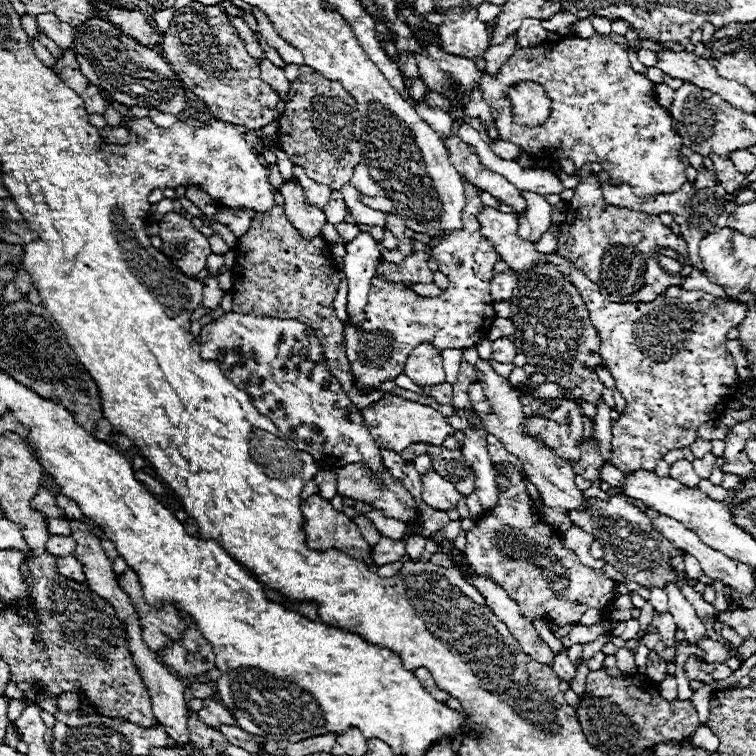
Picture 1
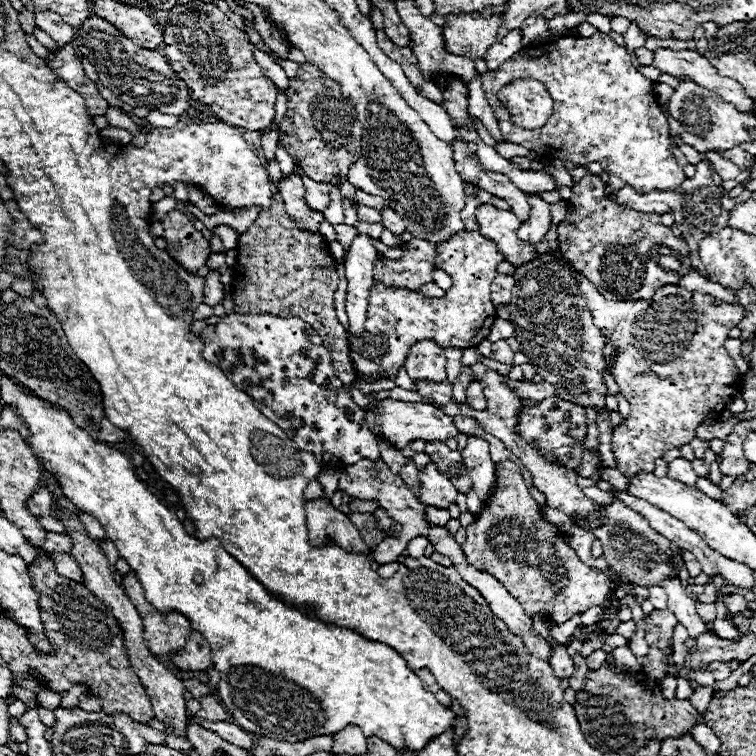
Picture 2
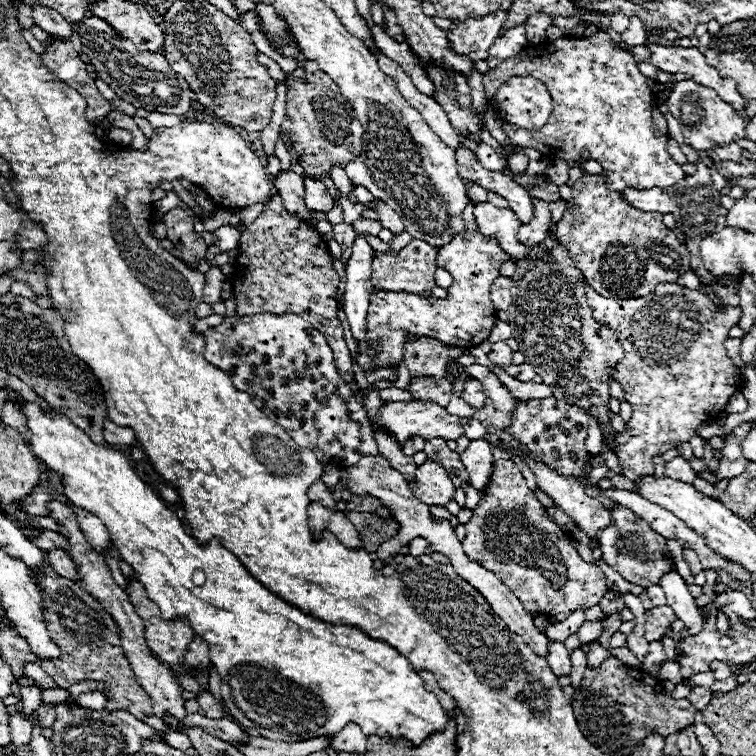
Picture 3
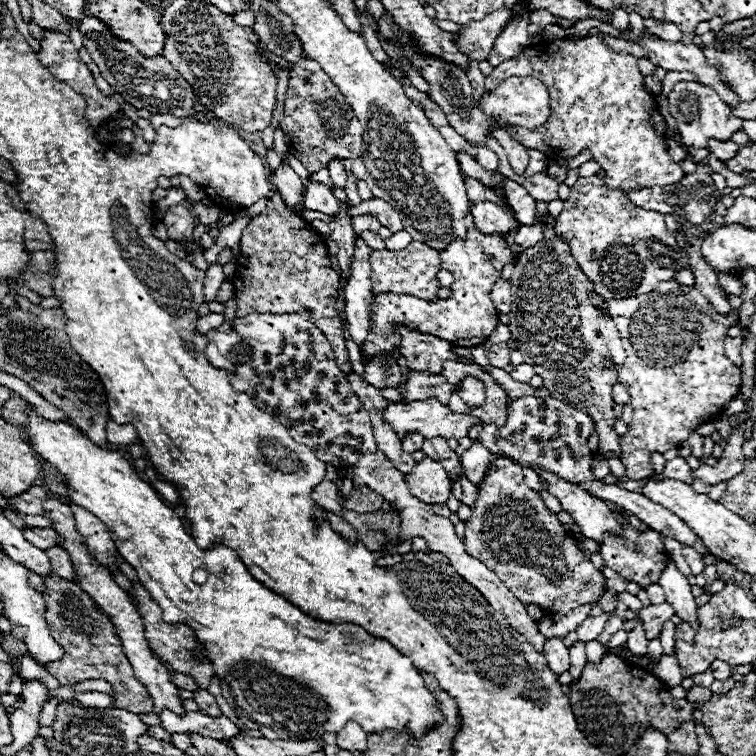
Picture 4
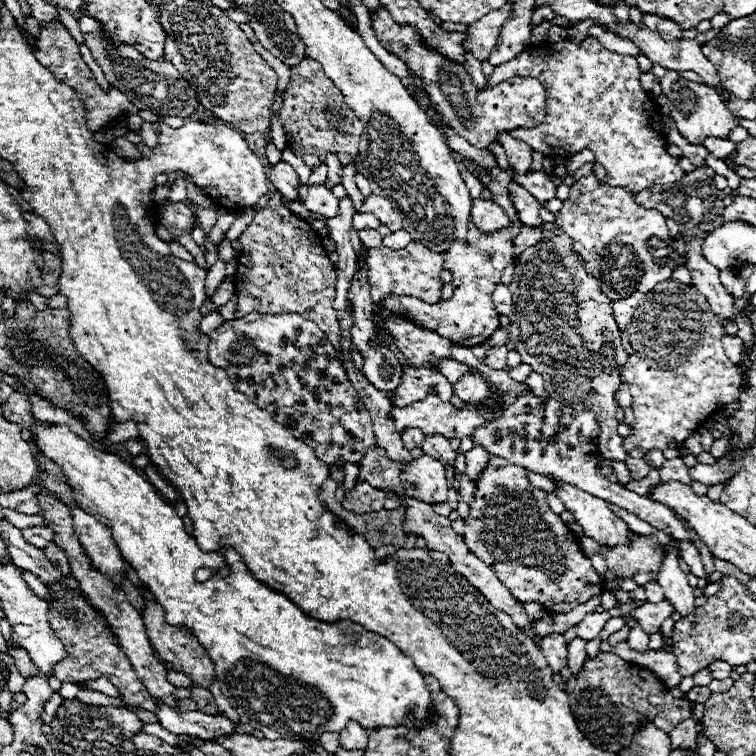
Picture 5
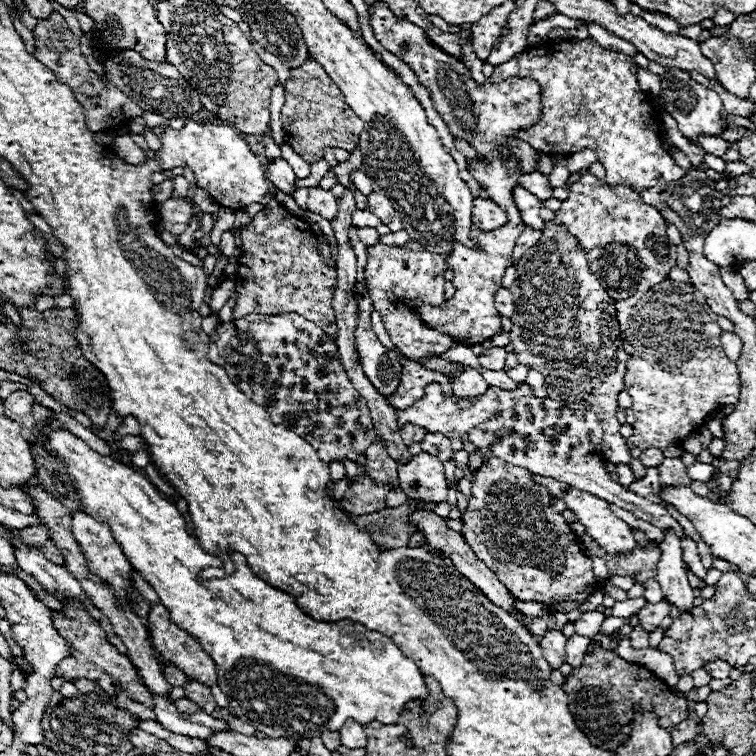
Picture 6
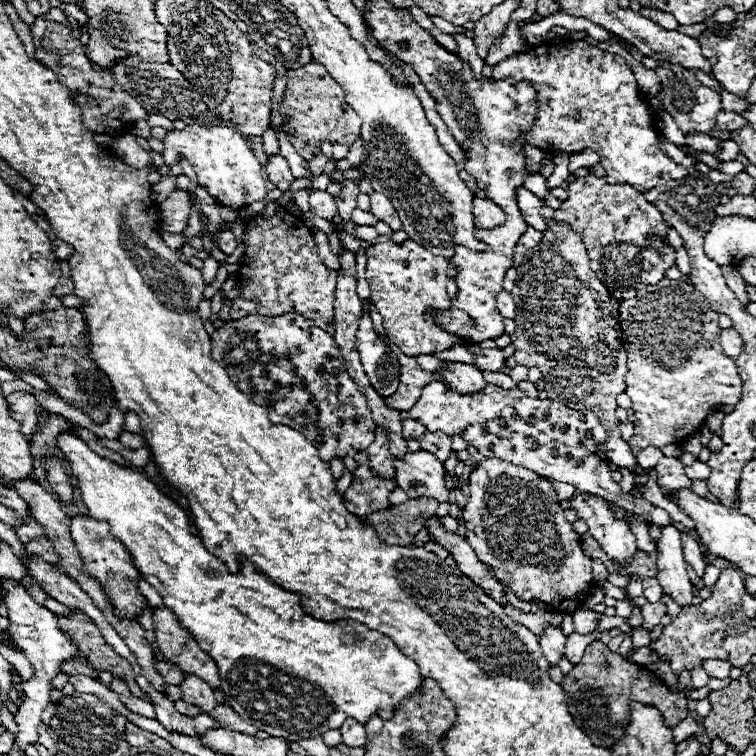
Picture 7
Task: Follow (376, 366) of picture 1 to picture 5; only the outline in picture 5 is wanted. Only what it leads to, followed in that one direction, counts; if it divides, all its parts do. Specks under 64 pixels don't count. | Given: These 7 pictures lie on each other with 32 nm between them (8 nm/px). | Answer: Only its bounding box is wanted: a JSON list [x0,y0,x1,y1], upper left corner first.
[378,168,522,346]

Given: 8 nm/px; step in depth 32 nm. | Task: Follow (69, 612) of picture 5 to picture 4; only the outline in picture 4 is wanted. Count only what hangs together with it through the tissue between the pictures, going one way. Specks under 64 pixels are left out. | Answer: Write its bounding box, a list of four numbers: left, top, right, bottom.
[42,574,154,716]

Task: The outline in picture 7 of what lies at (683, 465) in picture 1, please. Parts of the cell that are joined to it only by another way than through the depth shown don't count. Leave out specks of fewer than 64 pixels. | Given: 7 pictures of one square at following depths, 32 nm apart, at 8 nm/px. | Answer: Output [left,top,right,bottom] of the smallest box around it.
[654,456,692,492]

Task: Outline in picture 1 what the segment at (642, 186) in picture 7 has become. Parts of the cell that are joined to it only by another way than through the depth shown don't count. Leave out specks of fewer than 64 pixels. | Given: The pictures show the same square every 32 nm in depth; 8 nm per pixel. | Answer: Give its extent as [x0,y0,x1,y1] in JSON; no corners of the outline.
[480,34,686,198]

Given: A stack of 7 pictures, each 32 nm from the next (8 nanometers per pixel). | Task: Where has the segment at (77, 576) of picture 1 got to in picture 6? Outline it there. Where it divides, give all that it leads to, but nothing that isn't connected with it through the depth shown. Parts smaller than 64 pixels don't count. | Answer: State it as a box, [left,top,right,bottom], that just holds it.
[38,540,64,566]

